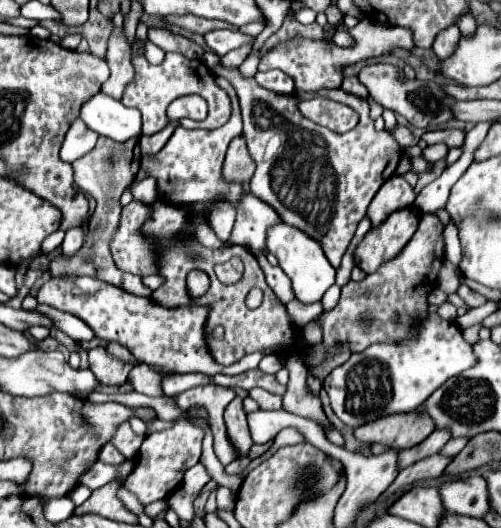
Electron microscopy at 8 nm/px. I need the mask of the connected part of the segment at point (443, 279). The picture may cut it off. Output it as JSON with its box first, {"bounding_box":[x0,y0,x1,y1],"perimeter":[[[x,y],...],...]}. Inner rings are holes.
{"bounding_box":[436,259,460,294],"perimeter":[[[444,259],[442,264],[442,268],[439,272],[439,277],[437,278],[436,286],[441,291],[445,292],[446,294],[451,294],[456,292],[460,285],[459,281],[459,269],[453,265],[448,260]],[[439,280],[439,285],[438,285]]]}

